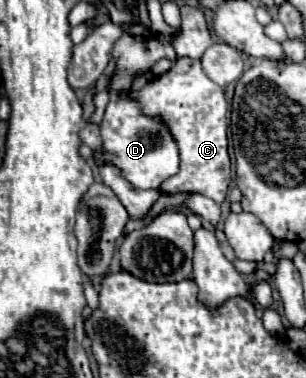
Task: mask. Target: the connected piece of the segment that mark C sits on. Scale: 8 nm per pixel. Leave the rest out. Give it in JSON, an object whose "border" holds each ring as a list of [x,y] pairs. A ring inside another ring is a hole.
{"border":[[[182,57],[174,63],[170,71],[160,77],[154,77],[136,91],[144,113],[162,115],[172,131],[176,143],[180,143],[180,173],[164,181],[164,193],[182,193],[194,191],[222,203],[230,185],[230,159],[228,159],[228,139],[226,139],[226,97],[220,85],[210,81],[200,61]]]}

